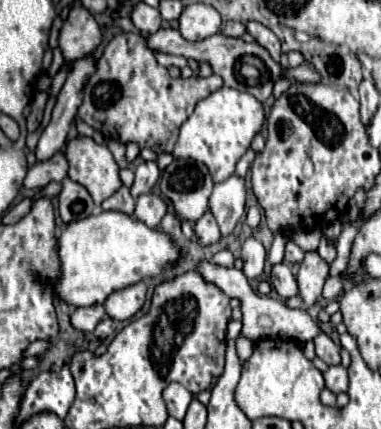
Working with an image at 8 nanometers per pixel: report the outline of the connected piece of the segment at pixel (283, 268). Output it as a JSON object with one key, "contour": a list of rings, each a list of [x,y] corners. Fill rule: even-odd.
{"contour":[[[284,262],[272,266],[270,278],[272,278],[272,286],[276,288],[276,292],[278,292],[284,300],[288,300],[288,298],[292,298],[292,296],[298,294],[296,278],[294,278],[294,274],[290,272],[290,268],[288,268]]]}

